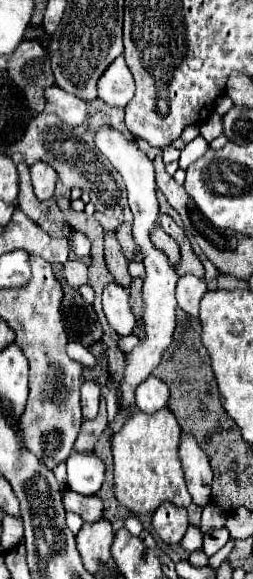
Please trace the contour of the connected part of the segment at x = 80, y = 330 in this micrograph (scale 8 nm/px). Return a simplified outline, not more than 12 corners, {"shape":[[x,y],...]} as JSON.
{"shape":[[61,265],[61,311],[71,341],[91,347],[101,339],[101,323],[77,289],[69,287]]}

